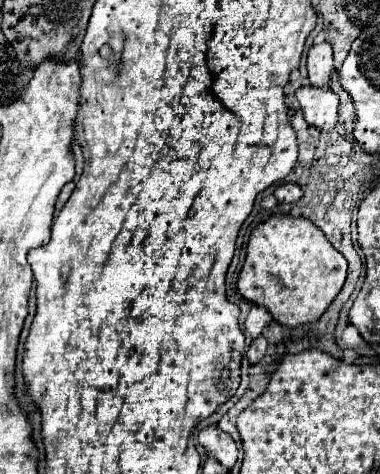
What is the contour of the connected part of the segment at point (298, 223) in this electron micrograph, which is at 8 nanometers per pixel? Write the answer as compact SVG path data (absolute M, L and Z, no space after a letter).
M275 214L249 236L247 258L237 278L237 290L249 302L271 312L287 328L317 322L345 284L347 260L327 242L325 234L307 218Z

